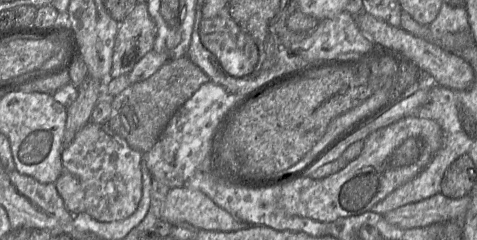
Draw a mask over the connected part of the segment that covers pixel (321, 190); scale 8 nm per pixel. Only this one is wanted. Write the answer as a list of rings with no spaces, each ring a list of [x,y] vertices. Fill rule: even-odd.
[[[408,116],[378,129],[365,140],[360,155],[348,163],[343,170],[323,179],[300,177],[280,185],[280,207],[287,215],[311,218],[320,222],[333,222],[340,218],[359,215],[368,211],[391,192],[421,173],[433,159],[442,145],[440,125],[431,119]]]

